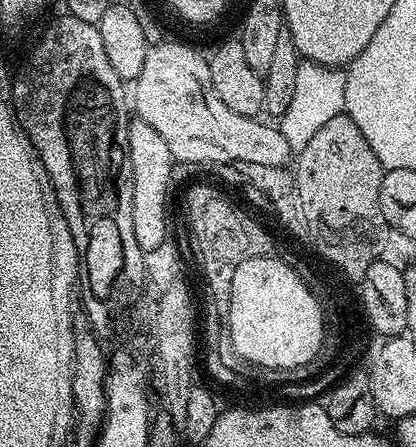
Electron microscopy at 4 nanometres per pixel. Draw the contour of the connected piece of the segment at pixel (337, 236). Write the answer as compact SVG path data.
M345 112L337 114L308 141L304 149L297 152L294 163L297 163L294 176L299 203L306 213L314 239L320 243L320 249L328 257L334 257L336 263L340 263L348 273L366 273L368 267L385 254L383 252L392 238L392 232L380 209L380 185L383 184L386 168L376 157L364 133L350 115Z

